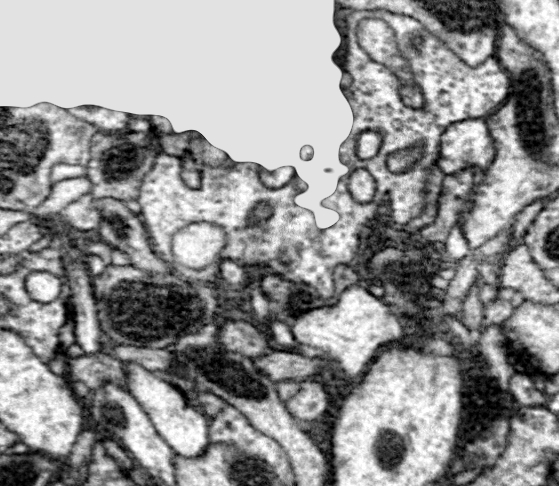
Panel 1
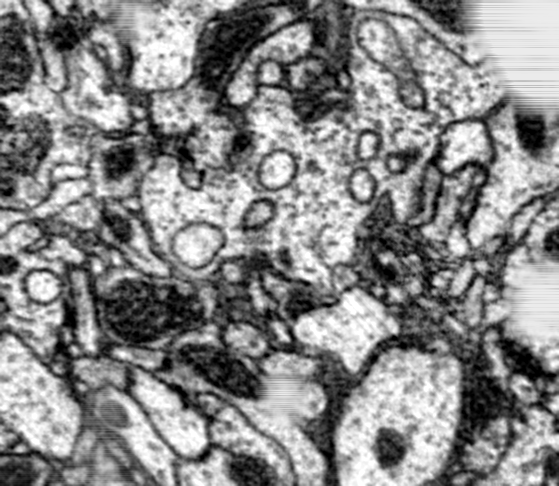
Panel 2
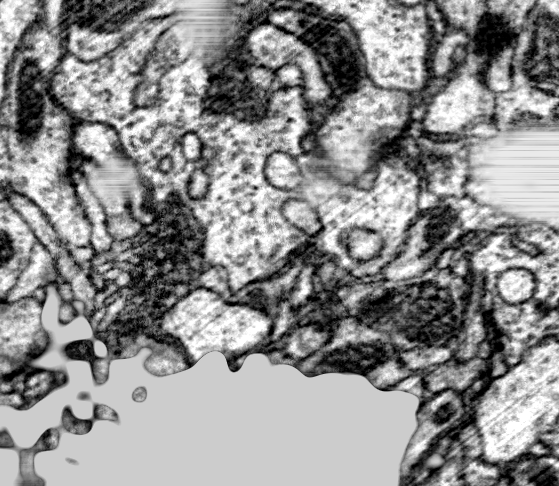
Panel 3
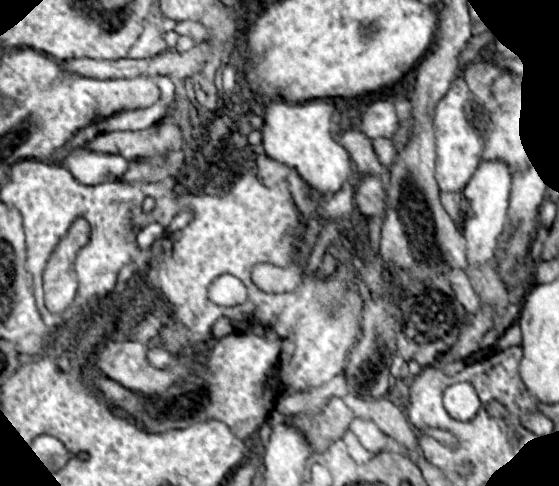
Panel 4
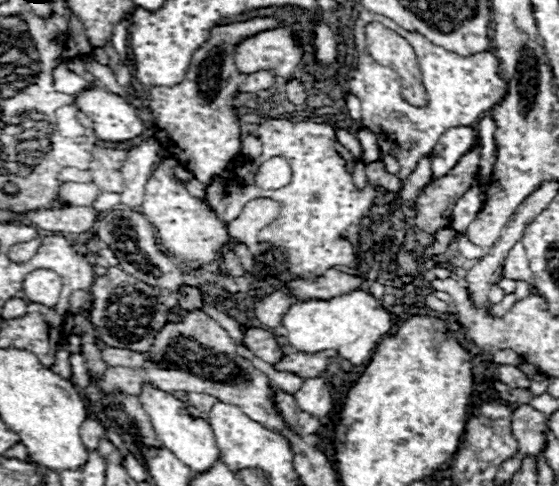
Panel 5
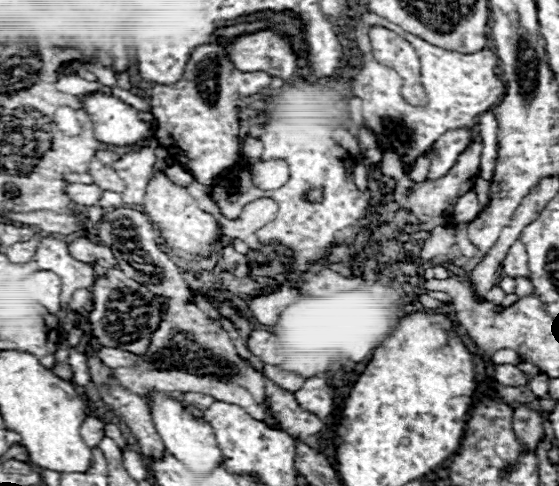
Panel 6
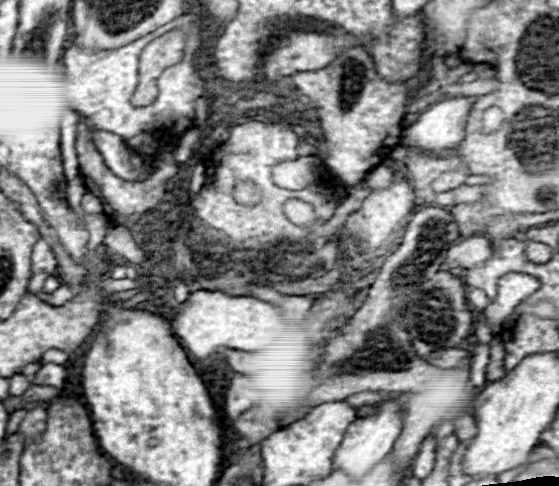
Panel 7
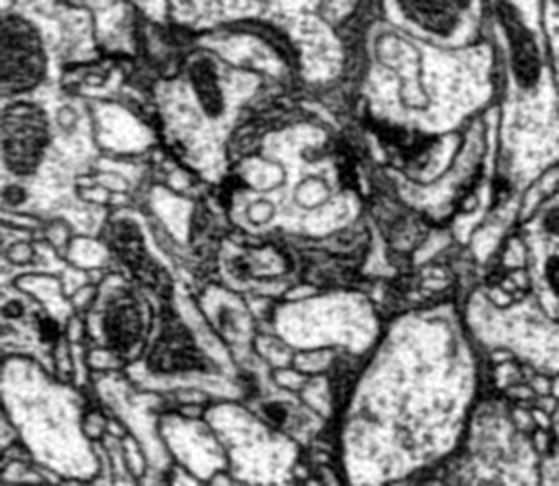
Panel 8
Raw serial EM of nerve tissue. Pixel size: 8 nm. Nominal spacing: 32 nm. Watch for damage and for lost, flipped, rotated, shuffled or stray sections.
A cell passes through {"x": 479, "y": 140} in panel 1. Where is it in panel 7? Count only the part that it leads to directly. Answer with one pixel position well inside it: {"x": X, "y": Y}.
{"x": 116, "y": 155}

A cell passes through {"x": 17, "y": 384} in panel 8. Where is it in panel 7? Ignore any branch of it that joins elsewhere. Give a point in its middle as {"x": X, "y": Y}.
{"x": 510, "y": 413}

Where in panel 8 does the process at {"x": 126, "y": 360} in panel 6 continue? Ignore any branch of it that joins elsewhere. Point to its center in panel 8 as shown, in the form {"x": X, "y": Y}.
{"x": 98, "y": 359}

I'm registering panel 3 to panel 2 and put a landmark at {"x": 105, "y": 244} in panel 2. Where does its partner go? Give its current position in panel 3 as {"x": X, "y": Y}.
{"x": 453, "y": 244}

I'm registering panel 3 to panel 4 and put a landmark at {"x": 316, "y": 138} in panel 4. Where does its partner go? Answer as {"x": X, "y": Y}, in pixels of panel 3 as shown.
{"x": 219, "y": 337}

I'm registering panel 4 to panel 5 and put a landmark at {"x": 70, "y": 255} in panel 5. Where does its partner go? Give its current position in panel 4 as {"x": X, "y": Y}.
{"x": 420, "y": 399}

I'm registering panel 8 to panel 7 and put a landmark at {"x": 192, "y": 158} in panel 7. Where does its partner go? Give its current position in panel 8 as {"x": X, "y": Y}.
{"x": 366, "y": 158}

